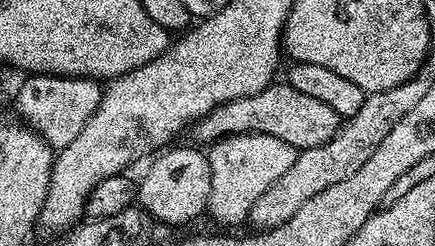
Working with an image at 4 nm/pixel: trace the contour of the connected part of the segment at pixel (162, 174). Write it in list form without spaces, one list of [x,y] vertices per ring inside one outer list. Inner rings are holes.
[[[169,147],[151,161],[148,173],[138,180],[138,204],[161,225],[188,224],[208,211],[210,162],[199,147]]]

